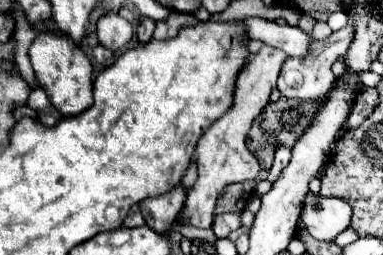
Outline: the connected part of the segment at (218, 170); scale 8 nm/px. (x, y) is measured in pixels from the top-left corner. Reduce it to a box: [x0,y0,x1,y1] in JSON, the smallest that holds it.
[181,45,289,229]

